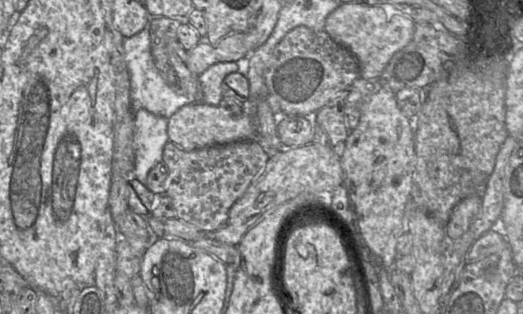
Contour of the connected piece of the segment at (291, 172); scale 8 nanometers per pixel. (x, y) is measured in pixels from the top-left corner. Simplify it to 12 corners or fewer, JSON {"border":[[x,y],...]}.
{"border":[[332,146],[273,152],[231,206],[215,240],[237,246],[301,193],[326,202],[342,184]]}

